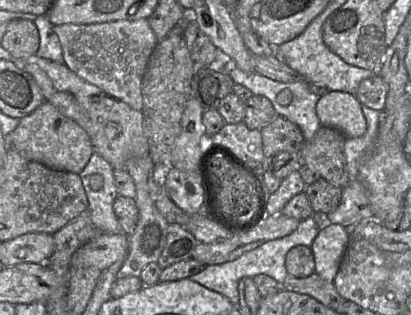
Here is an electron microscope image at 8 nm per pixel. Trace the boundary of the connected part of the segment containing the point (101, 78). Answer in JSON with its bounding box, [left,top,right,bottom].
[54,19,158,111]

